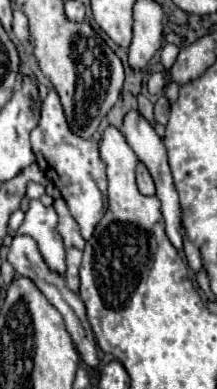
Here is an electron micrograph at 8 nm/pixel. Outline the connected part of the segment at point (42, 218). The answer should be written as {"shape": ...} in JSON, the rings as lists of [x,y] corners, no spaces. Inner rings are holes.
{"shape":[[[31,200],[29,210],[25,212],[25,220],[19,226],[17,234],[31,236],[37,242],[39,252],[47,262],[47,266],[59,276],[65,276],[67,270],[65,246],[63,246],[63,238],[55,230],[55,224],[57,224],[55,208],[43,206],[39,200]]]}

